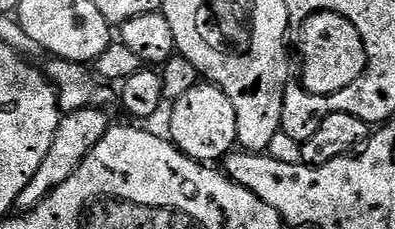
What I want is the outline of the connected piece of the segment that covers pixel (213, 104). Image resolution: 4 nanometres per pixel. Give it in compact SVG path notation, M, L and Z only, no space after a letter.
M200 82L170 107L169 139L175 147L200 162L219 162L231 155L237 144L237 114L231 99L216 84Z

